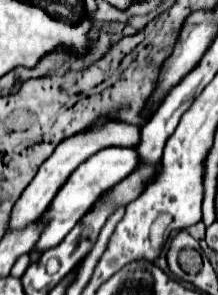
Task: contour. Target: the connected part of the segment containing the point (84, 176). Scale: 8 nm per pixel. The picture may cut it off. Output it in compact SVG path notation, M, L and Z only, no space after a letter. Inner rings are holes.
M106 147L98 153L94 153L92 157L88 157L84 163L80 163L70 173L66 183L58 189L50 207L38 217L38 223L42 225L42 231L40 231L40 237L38 237L32 251L44 253L50 247L56 247L68 235L68 231L82 219L82 215L90 209L90 205L94 205L94 201L104 191L108 191L110 187L120 183L124 177L128 177L128 173L132 173L132 169L136 165L138 165L138 157L136 157L136 151L130 149L130 147Z

